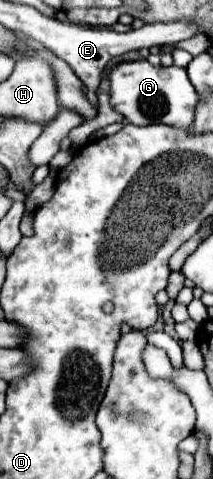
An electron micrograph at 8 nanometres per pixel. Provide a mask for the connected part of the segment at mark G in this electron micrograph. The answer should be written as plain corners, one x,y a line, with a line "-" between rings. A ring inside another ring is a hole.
123,61
109,71
111,83
111,105
119,111
131,125
151,125
163,123
179,129
187,129
193,123
193,113
197,105
197,93
193,91
187,71
181,67
151,65
149,61

